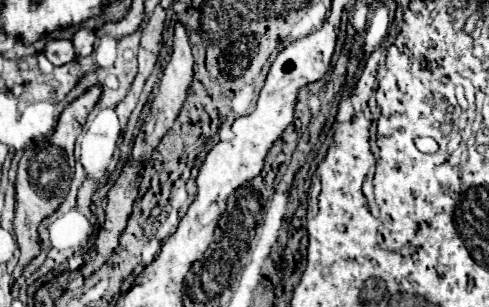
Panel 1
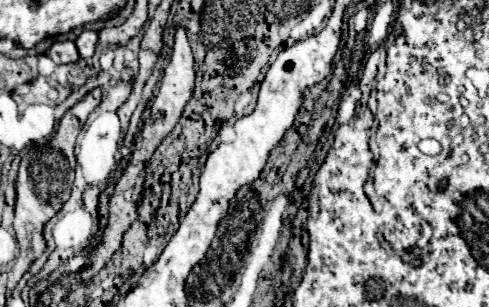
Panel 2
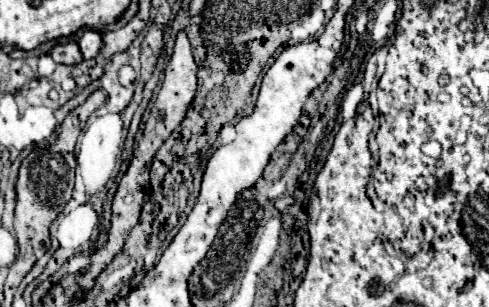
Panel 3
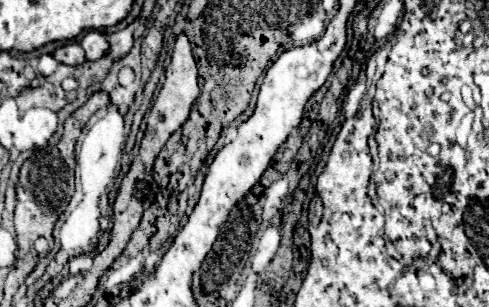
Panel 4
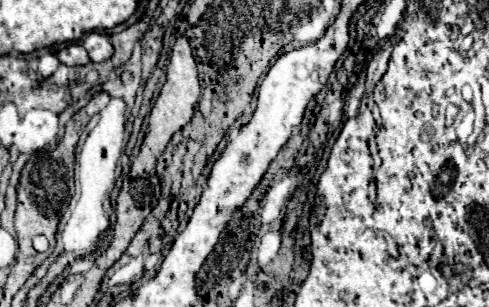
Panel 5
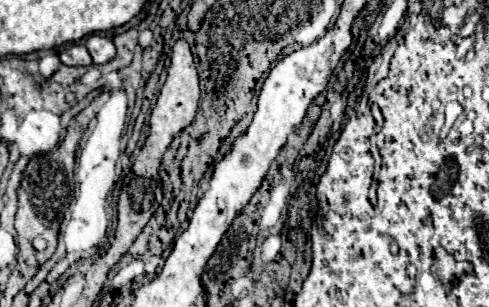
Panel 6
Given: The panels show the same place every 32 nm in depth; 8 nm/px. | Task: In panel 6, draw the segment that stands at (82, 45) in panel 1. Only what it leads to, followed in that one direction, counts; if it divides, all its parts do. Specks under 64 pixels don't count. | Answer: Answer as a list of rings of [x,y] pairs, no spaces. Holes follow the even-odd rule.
[[[90,34],[84,40],[84,46],[88,48],[94,64],[104,64],[104,62],[112,60],[114,54],[116,54],[116,48],[112,44],[112,38],[106,36],[106,34]]]

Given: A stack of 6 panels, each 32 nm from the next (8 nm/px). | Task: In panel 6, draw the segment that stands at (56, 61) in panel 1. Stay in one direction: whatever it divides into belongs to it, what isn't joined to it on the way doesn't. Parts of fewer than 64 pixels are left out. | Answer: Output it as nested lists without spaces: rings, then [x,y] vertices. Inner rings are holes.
[[[70,44],[58,52],[58,58],[66,66],[90,66],[92,58],[84,44]]]

